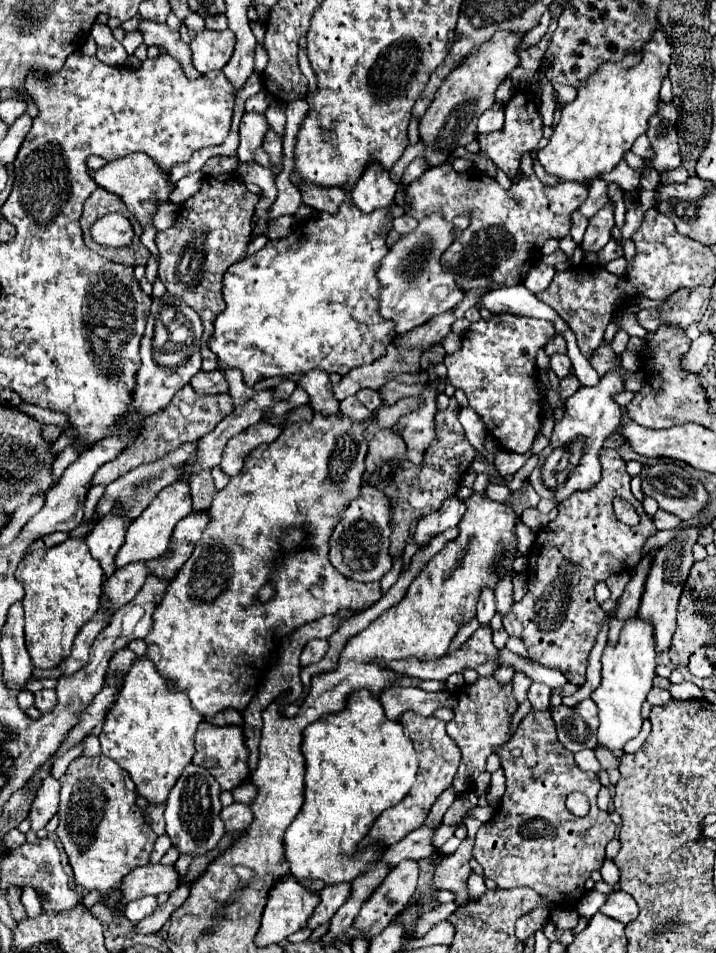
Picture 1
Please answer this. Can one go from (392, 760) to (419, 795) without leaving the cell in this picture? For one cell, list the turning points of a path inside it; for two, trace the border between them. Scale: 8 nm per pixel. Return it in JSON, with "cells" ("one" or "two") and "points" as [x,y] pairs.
{"cells":"two","points":[[374,826],[380,814],[401,802],[416,783],[419,758],[412,739],[404,732],[404,727],[398,721]]}

